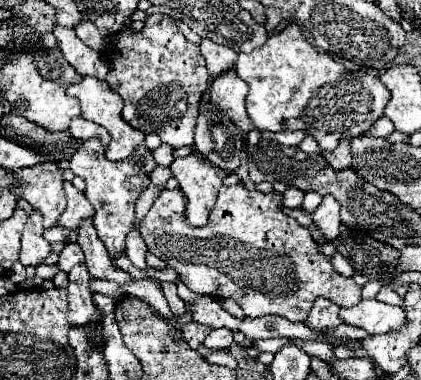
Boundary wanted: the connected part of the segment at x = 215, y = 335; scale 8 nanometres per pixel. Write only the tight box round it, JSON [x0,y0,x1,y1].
[204,328,232,350]

